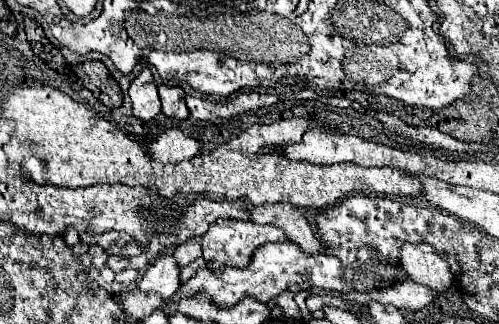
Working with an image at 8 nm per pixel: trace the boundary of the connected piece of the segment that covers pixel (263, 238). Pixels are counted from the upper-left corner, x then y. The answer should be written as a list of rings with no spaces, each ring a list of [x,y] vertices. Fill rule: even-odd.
[[[219,219],[209,227],[209,231],[201,239],[203,239],[201,245],[203,245],[203,257],[207,261],[207,267],[217,271],[227,265],[245,267],[259,245],[265,245],[269,241],[285,241],[285,231],[281,231],[281,227],[275,227],[275,225],[257,225],[257,223],[239,221],[239,219]]]

